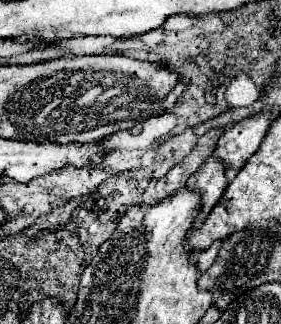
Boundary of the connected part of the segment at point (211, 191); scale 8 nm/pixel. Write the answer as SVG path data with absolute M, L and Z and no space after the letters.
M209 156L205 160L205 164L201 166L199 172L195 172L189 180L187 180L189 188L191 190L199 190L201 192L201 210L199 210L199 216L195 218L193 226L201 226L207 218L207 214L211 212L211 208L219 202L219 198L223 196L225 192L225 186L227 186L227 176L225 176L225 166Z

